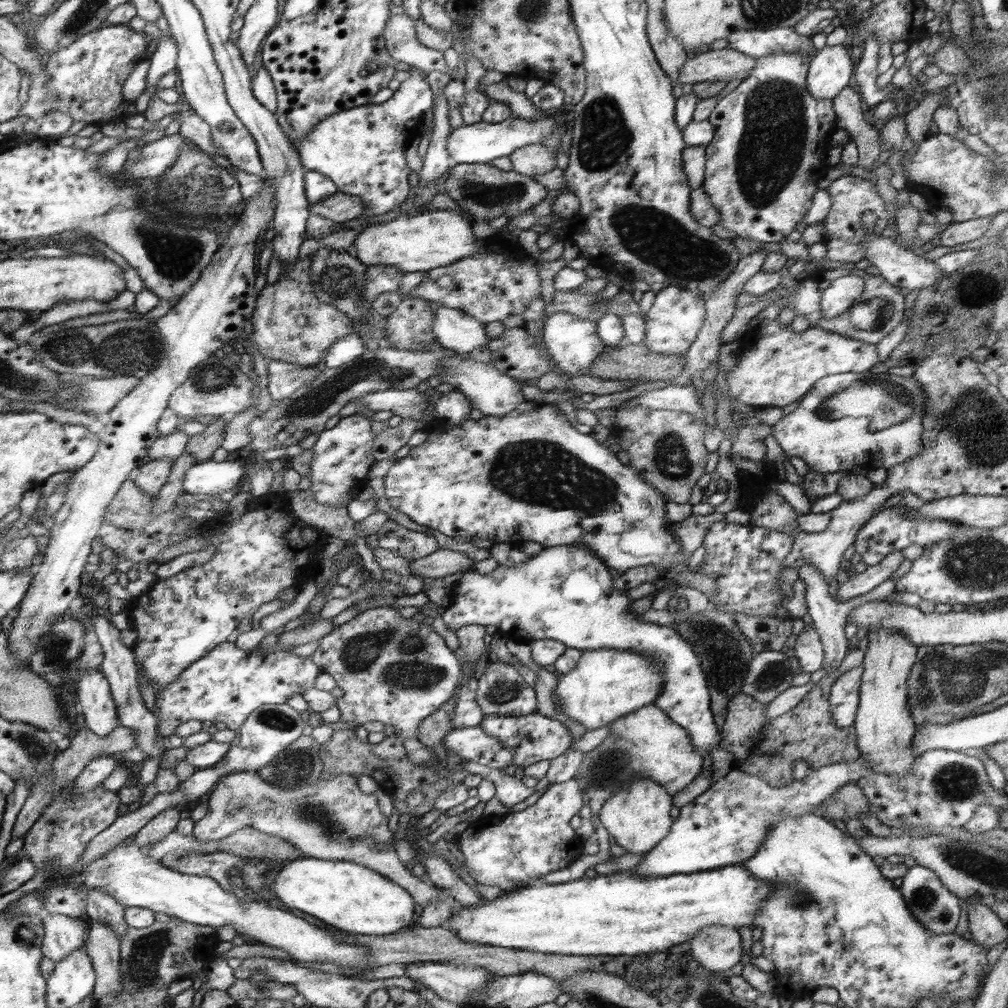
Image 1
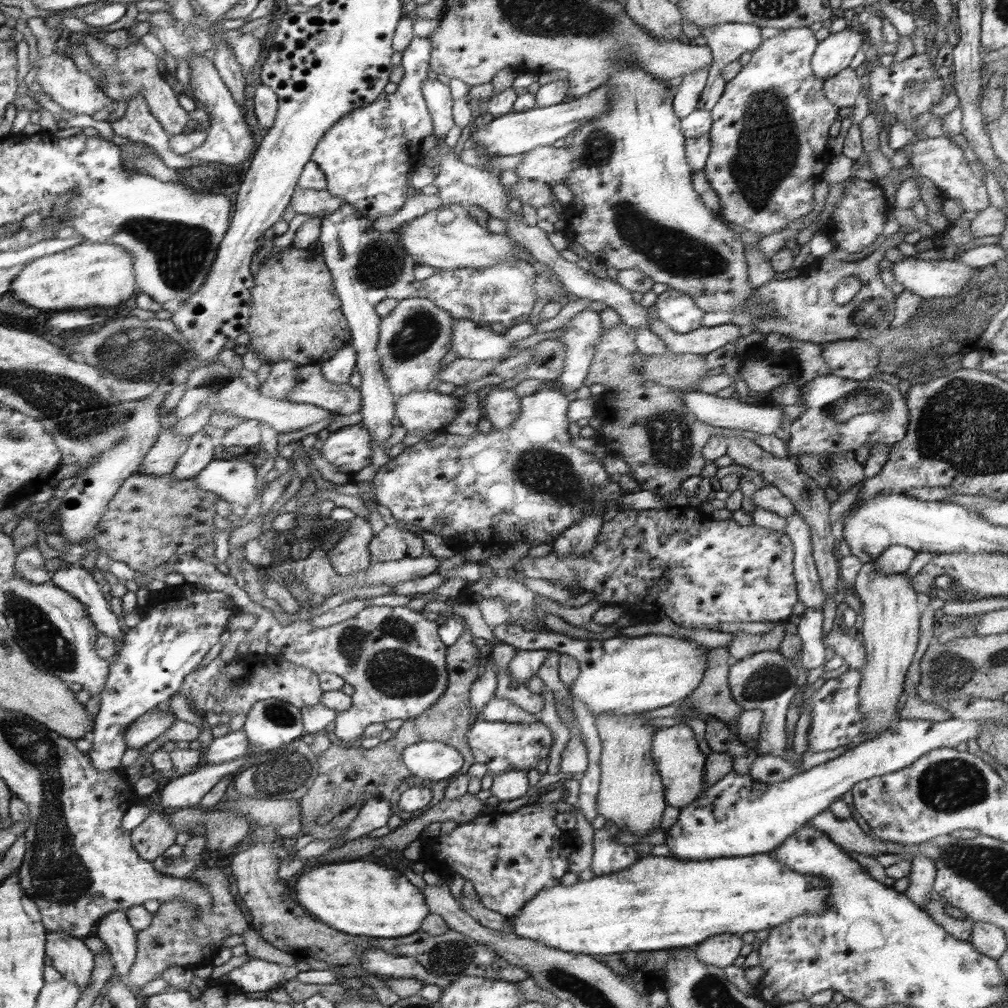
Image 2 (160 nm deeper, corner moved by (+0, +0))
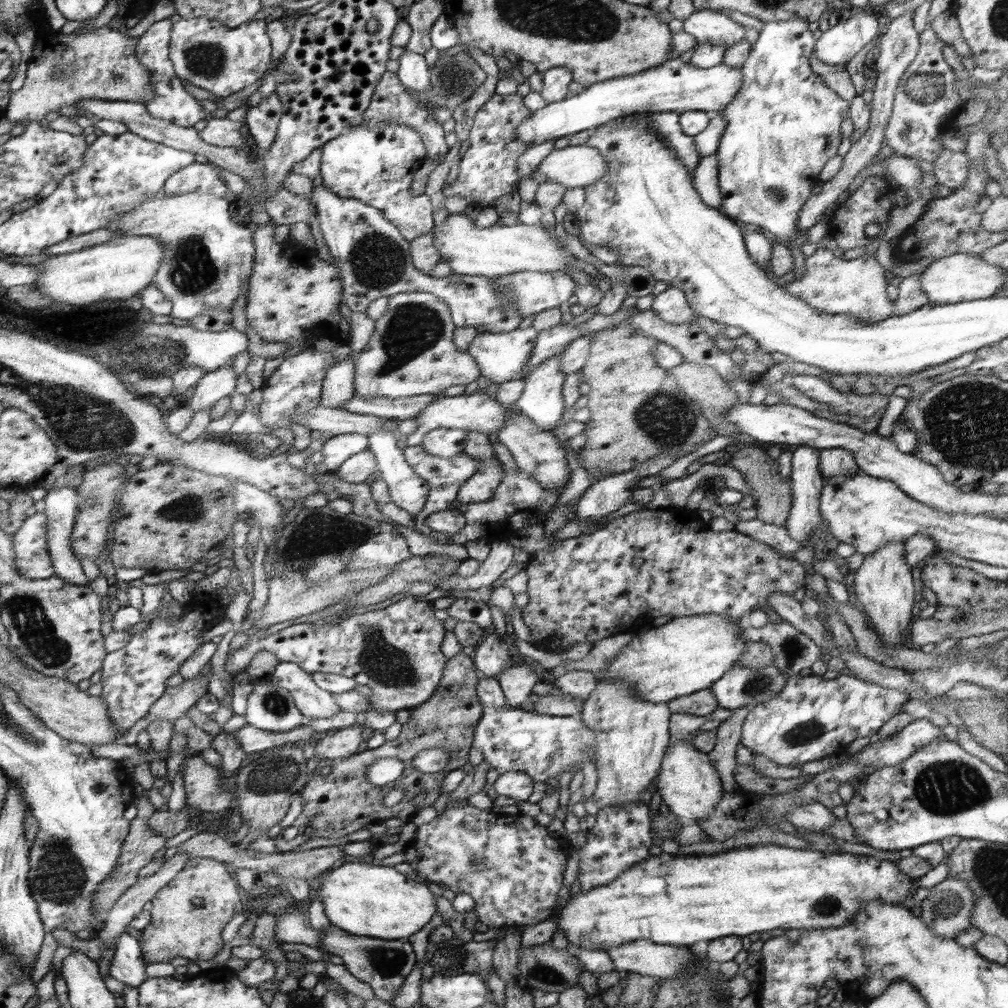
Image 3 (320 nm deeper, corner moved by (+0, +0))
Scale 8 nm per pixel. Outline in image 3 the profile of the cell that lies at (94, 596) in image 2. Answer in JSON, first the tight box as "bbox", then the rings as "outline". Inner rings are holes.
{"bbox":[43,481,90,585],"outline":[[[61,481],[56,482],[50,490],[46,491],[46,496],[43,499],[45,506],[45,515],[48,519],[47,543],[48,552],[52,559],[52,564],[55,570],[55,575],[68,582],[73,582],[75,585],[88,585],[90,582],[82,571],[80,559],[78,559],[72,552],[70,546],[70,534],[72,534],[72,527],[77,515],[77,506],[79,500],[76,498],[76,490],[64,486]]]}

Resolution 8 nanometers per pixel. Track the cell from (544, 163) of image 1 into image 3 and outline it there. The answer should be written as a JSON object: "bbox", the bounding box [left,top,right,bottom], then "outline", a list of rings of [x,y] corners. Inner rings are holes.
{"bbox":[538,144,607,189],"outline":[[[586,144],[553,149],[538,166],[538,172],[544,173],[548,181],[567,189],[590,186],[606,171],[607,162],[601,152]]]}

